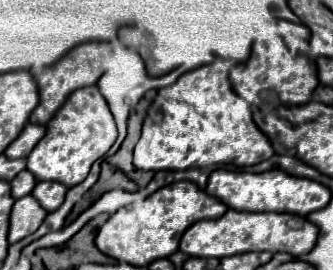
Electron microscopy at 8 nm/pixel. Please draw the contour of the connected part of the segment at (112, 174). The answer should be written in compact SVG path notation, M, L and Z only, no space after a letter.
M102 162L100 178L90 188L90 196L92 196L92 200L98 200L104 192L114 190L114 188L122 188L122 190L128 190L128 192L136 192L138 190L138 186L130 178L126 178L126 174L122 170L110 166L108 162Z

